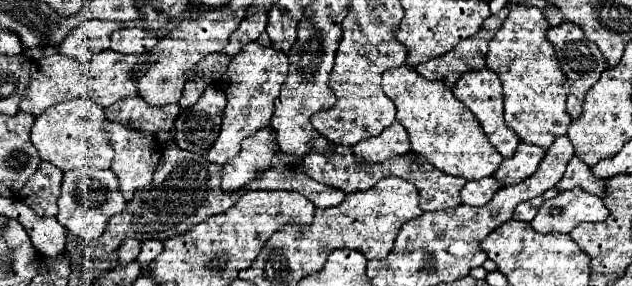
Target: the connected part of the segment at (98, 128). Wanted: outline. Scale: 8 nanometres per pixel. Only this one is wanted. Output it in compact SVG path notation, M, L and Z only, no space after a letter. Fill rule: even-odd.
M74 99L60 103L56 107L46 109L32 127L32 145L36 147L42 161L50 161L62 171L70 171L76 167L96 167L96 169L110 169L114 159L114 149L110 145L110 137L104 131L106 123L104 109L86 99Z

